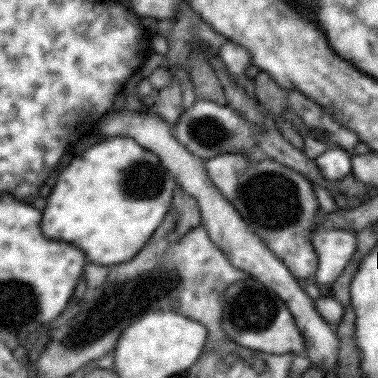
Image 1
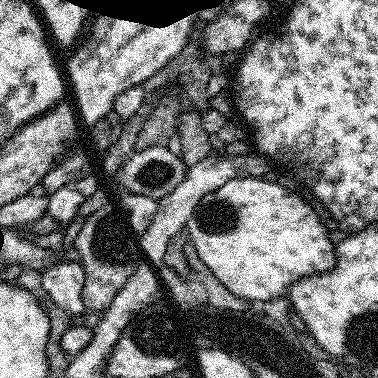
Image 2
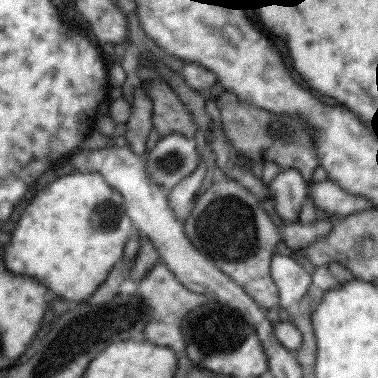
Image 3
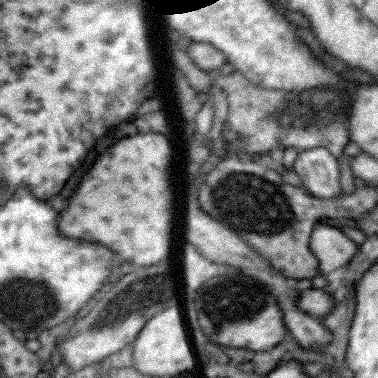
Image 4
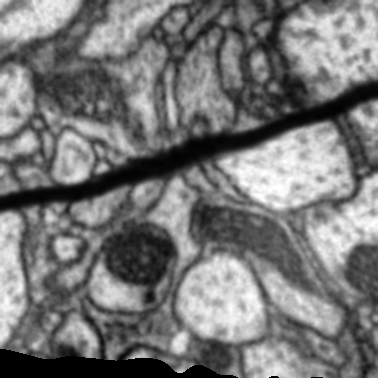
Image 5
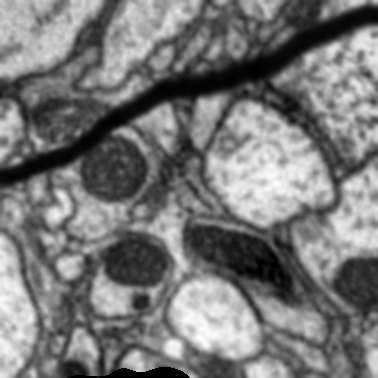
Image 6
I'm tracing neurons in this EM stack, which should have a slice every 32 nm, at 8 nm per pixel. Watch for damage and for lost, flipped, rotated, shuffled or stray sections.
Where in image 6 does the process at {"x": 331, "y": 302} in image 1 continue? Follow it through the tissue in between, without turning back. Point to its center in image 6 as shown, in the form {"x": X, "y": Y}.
{"x": 70, "y": 268}

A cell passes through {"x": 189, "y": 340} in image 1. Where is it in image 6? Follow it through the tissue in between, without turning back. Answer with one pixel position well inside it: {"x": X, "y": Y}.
{"x": 215, "y": 317}

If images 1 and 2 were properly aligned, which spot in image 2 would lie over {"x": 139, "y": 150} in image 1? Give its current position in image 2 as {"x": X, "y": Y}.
{"x": 223, "y": 190}

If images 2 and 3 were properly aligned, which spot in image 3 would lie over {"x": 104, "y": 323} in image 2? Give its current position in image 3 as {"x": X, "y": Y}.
{"x": 266, "y": 321}

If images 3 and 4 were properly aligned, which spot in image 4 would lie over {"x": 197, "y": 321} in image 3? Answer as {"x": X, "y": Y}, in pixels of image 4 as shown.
{"x": 211, "y": 295}

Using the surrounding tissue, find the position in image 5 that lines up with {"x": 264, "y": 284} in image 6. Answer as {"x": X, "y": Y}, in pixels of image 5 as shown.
{"x": 271, "y": 259}

